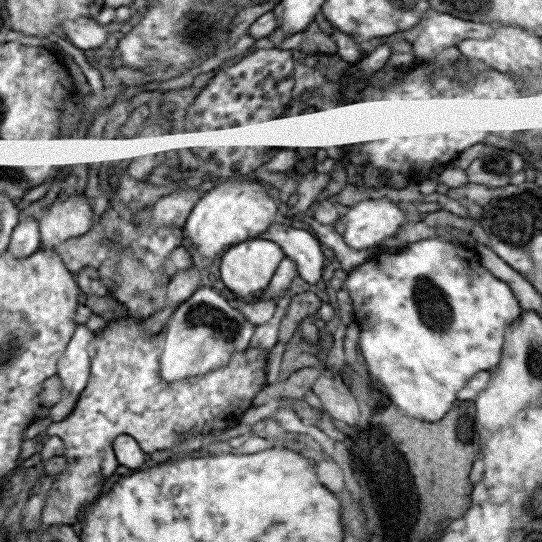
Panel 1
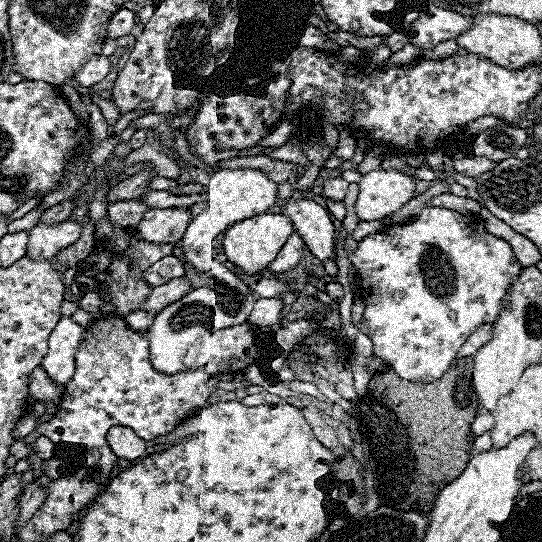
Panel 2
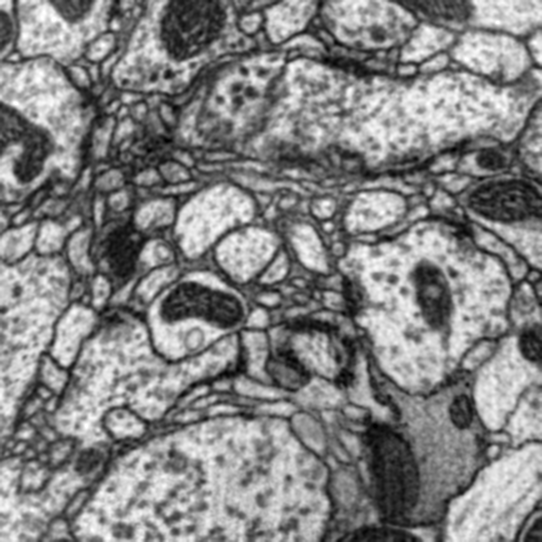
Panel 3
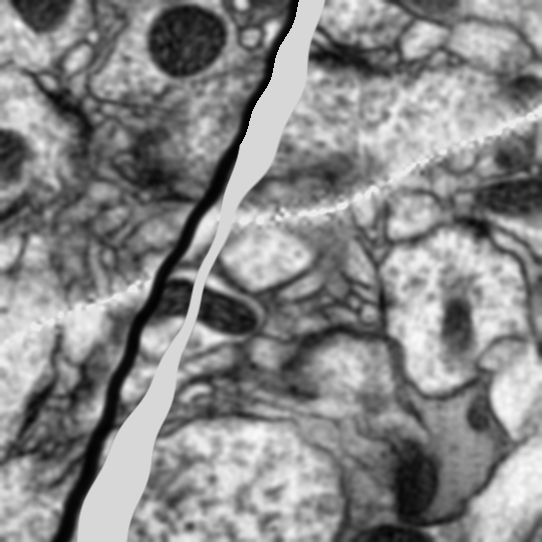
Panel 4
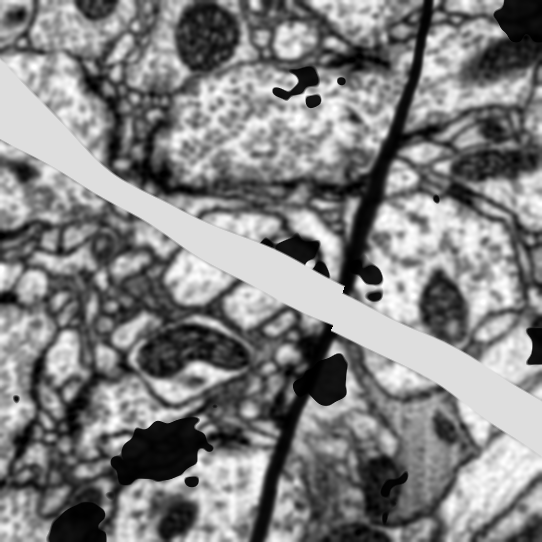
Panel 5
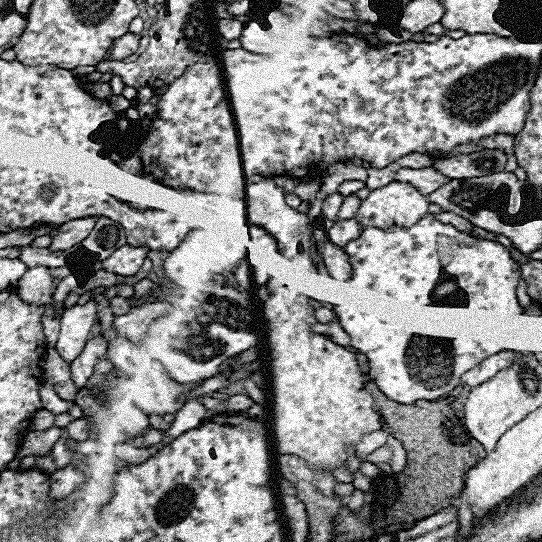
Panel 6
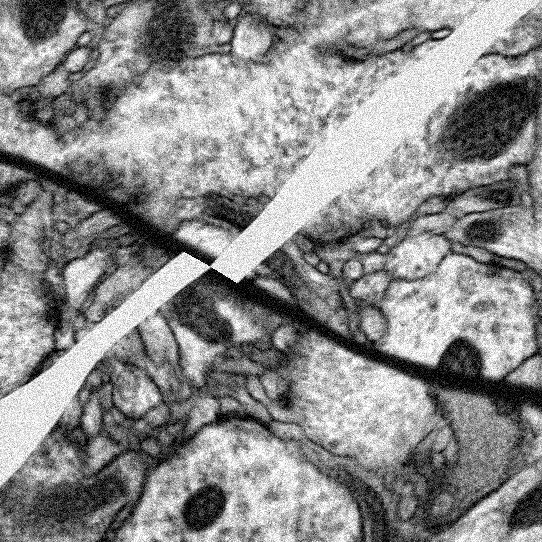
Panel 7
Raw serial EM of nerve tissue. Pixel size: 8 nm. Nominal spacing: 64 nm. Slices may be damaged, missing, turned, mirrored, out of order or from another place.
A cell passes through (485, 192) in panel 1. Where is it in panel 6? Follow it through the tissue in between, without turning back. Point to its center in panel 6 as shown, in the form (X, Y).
(425, 181)

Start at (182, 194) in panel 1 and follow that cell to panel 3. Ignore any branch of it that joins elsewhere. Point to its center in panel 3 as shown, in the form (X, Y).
(153, 212)

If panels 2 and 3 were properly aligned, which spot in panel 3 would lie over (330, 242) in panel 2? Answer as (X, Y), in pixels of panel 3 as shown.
(319, 251)

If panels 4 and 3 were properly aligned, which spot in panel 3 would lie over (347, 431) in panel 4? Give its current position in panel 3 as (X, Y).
(328, 428)

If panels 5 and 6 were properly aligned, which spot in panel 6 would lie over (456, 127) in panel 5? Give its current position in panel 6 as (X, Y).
(457, 152)

